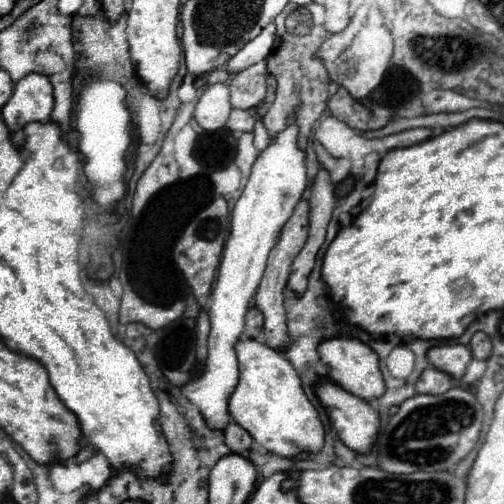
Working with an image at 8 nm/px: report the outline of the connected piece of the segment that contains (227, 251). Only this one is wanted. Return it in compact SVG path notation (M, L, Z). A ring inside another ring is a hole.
M290 116L288 128L276 136L274 144L270 144L252 166L248 184L232 212L230 236L224 246L216 288L208 306L212 330L208 338L206 368L198 380L188 382L180 388L182 394L194 406L198 406L210 428L226 428L226 424L230 422L228 396L234 392L238 384L238 362L234 354L234 344L244 332L244 316L260 284L262 272L266 268L266 258L272 246L278 242L278 234L284 222L290 218L296 202L302 198L302 192L308 184L306 154L296 146L296 134L298 126L294 124L294 116Z

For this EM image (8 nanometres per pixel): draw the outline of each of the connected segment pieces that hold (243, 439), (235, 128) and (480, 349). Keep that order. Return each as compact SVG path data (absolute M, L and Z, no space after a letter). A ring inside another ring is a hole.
M230 422L230 424L228 424L228 428L224 430L224 436L226 436L226 442L228 442L230 450L238 450L240 454L250 450L252 438L250 438L250 434L248 434L246 430L242 430L238 424Z
M234 108L230 112L228 122L226 122L226 128L232 130L232 132L250 132L252 126L254 126L252 112L250 110L240 110L240 108Z
M476 332L470 340L470 350L474 354L474 358L478 360L486 360L492 354L492 342L484 332Z

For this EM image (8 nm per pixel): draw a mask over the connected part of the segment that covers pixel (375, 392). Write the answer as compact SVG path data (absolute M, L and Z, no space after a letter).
M358 338L322 340L322 344L318 344L318 354L328 370L330 382L342 386L344 390L348 390L364 400L374 400L384 394L384 380L382 380L382 374L378 368L378 354L362 340L358 340Z

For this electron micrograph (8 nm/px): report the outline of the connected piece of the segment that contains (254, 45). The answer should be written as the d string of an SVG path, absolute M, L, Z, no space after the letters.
M272 22L254 40L250 40L236 56L232 56L228 60L228 64L226 64L228 70L230 72L240 72L240 70L264 60L270 54L272 46L274 46L274 40L276 40L276 24Z

